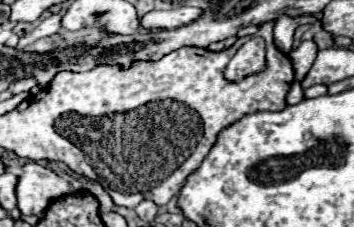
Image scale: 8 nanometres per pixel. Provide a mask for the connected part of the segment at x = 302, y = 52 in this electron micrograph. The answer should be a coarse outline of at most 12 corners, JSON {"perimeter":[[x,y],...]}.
{"perimeter":[[303,41],[289,53],[295,80],[303,80],[317,58],[317,44]]}

